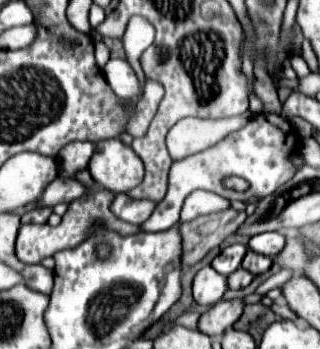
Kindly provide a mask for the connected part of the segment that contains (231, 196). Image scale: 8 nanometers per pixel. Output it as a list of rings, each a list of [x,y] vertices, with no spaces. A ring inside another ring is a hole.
[[[256,114],[250,124],[240,128],[238,132],[230,134],[228,138],[220,140],[208,150],[202,150],[198,154],[192,154],[184,160],[176,160],[170,168],[170,186],[166,198],[156,206],[154,214],[140,226],[146,232],[158,232],[158,230],[168,230],[180,220],[180,208],[184,198],[194,192],[194,190],[210,190],[216,192],[228,200],[250,200],[252,196],[264,198],[272,194],[278,186],[286,184],[292,178],[292,164],[288,162],[288,152],[290,148],[274,148],[274,136],[280,134],[284,142],[284,132],[286,132],[286,122],[276,122],[270,120],[270,114]],[[228,176],[240,176],[244,178],[250,186],[244,192],[230,192],[224,188],[224,178]]]

